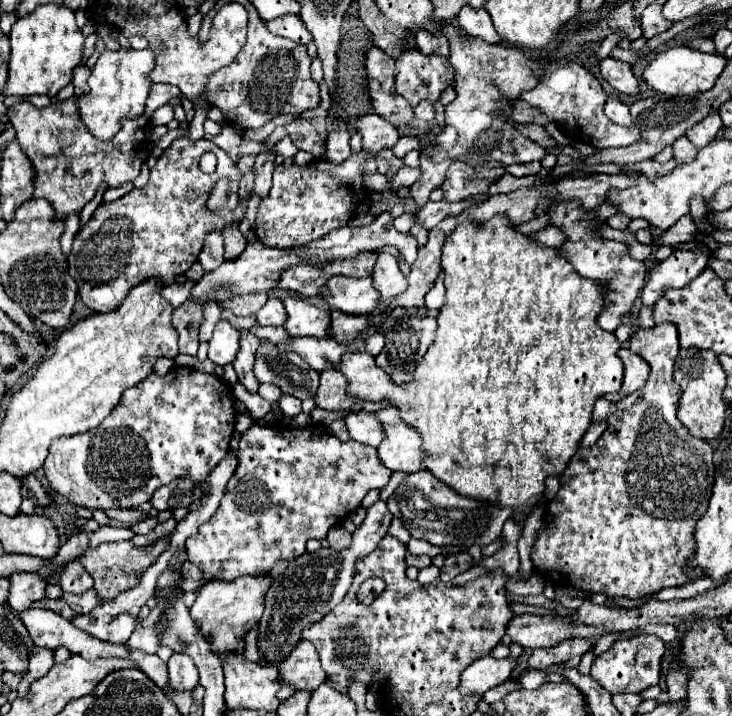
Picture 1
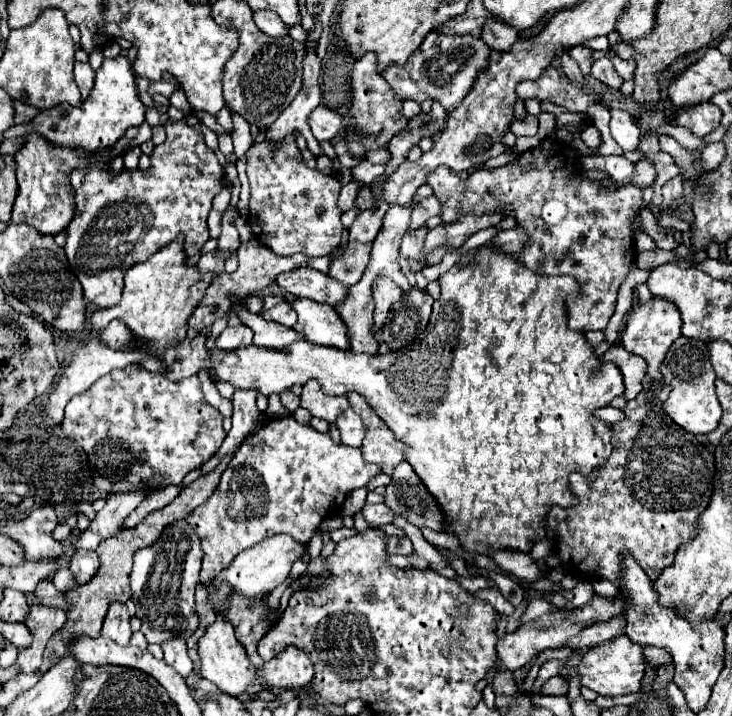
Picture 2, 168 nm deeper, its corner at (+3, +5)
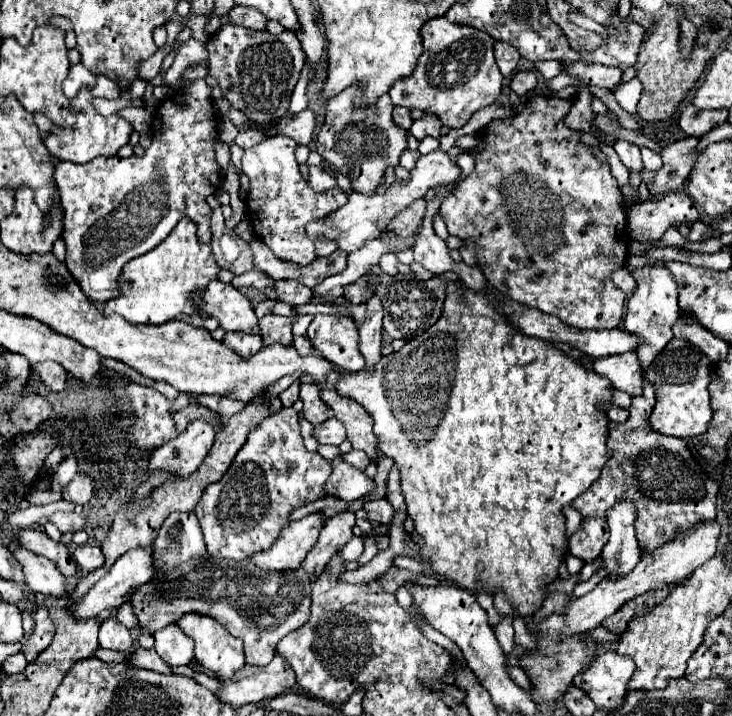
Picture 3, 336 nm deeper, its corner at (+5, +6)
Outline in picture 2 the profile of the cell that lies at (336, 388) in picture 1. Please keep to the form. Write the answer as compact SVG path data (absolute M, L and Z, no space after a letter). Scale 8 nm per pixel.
M309 380L301 392L301 408L309 410L311 416L317 416L327 422L335 422L335 418L349 408L345 396L327 396L321 392L321 386L315 380Z

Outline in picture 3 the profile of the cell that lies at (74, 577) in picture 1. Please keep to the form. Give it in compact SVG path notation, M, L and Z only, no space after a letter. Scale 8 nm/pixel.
M79 545L73 553L75 557L75 563L77 563L77 569L79 571L95 571L103 565L103 553L97 545Z

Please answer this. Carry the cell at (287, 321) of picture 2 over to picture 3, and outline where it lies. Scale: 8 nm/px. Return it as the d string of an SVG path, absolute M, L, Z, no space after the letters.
M265 315L259 319L261 327L261 339L263 345L273 345L273 343L283 343L289 345L293 341L293 319L283 317L283 315Z

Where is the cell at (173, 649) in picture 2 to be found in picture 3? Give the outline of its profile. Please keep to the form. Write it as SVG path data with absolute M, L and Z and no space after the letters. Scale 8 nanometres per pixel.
M175 623L155 633L155 651L171 667L189 665L193 661L193 641Z

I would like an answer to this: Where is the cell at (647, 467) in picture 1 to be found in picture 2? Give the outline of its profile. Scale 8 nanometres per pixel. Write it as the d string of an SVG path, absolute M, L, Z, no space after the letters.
M653 296L653 298L647 300L645 304L635 304L635 306L631 308L629 320L627 320L627 324L625 324L625 328L623 328L623 334L621 334L621 346L627 348L631 354L641 356L641 358L647 362L647 374L645 374L645 380L643 380L643 392L641 392L635 400L629 400L629 404L627 404L627 408L625 408L625 420L613 424L613 436L611 436L613 452L611 452L611 456L607 458L607 462L597 470L597 480L589 484L589 482L585 482L585 478L583 478L581 474L573 474L573 476L569 478L571 490L577 494L579 504L573 506L573 508L567 508L567 510L555 506L555 508L551 508L551 512L549 512L549 516L547 516L547 526L557 532L557 554L559 554L559 558L561 558L561 562L567 566L567 570L569 570L573 576L577 576L577 580L587 580L587 582L589 582L589 578L607 578L607 580L611 580L615 586L619 586L619 572L621 572L621 558L619 558L619 554L621 554L623 550L629 550L629 552L631 552L631 556L639 562L639 566L647 572L647 576L649 576L651 580L659 578L659 574L663 572L663 568L665 568L665 566L671 566L671 562L673 562L675 552L679 550L679 546L693 540L693 536L697 534L699 516L701 516L703 510L709 506L709 500L711 500L711 494L713 494L713 474L715 474L715 460L713 460L713 454L705 448L705 444L699 442L697 436L693 436L693 434L685 432L683 428L675 426L675 422L671 422L671 420L667 418L667 414L663 414L663 402L667 400L667 394L671 392L671 388L669 388L667 384L663 384L659 366L661 366L661 362L663 362L663 358L665 358L665 354L667 354L671 342L675 342L675 338L679 338L679 336L681 336L681 314L679 314L679 310L677 310L677 306L675 306L673 302Z

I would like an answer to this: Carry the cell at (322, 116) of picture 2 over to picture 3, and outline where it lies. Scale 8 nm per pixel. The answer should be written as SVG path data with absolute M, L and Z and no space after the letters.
M305 109L301 113L287 113L279 119L277 129L267 129L267 133L281 133L289 135L297 141L297 145L309 145L315 139L317 119L311 109Z

